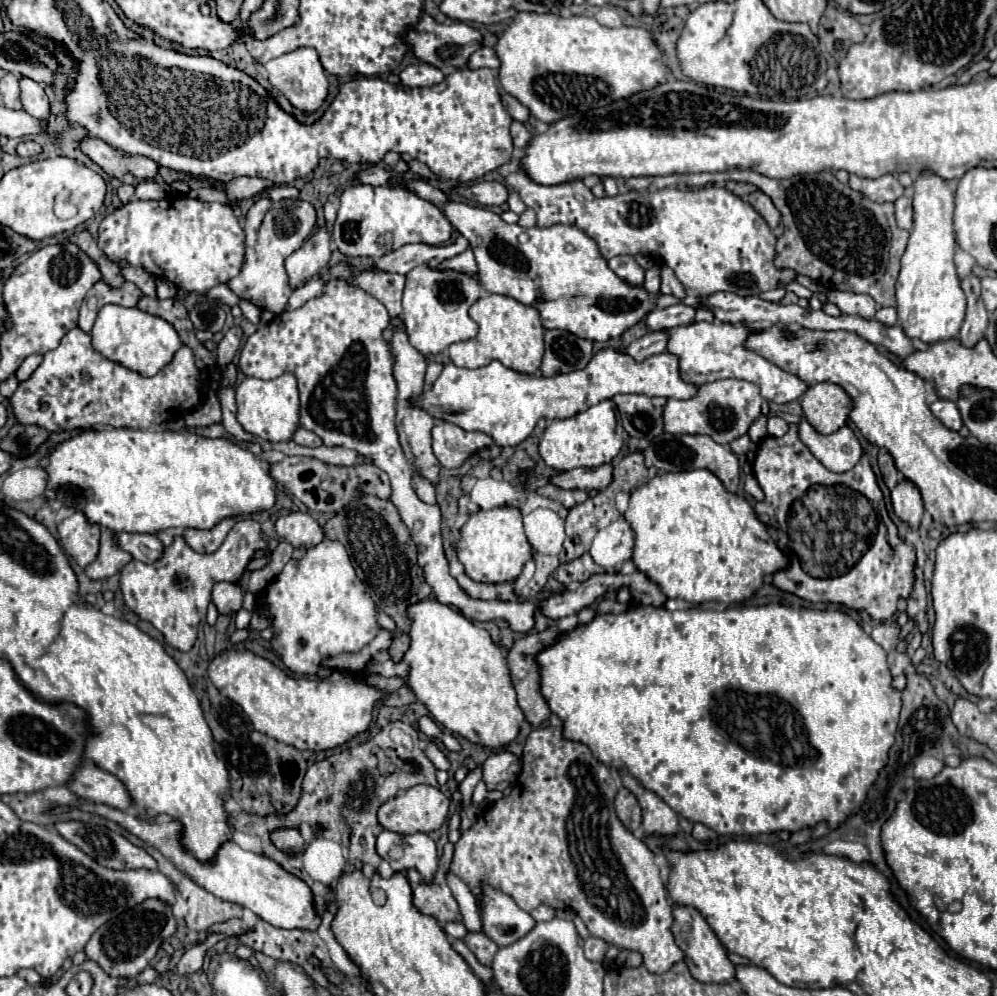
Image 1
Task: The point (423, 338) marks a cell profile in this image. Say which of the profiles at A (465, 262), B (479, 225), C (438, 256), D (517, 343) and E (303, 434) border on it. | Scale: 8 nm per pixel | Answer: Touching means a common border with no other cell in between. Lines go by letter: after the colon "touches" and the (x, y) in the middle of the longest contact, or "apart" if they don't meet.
A: touches (456, 271)
B: touches (480, 284)
C: touches (419, 265)
D: touches (473, 320)
E: apart

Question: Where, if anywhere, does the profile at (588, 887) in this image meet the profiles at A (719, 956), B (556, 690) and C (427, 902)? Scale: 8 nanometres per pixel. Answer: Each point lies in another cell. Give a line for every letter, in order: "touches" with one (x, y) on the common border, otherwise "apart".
A: touches (673, 935)
B: touches (589, 749)
C: touches (451, 857)

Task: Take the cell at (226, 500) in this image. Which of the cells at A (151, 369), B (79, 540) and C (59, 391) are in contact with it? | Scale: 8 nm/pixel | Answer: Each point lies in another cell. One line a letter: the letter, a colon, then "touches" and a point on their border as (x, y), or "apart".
A: apart
B: touches (87, 517)
C: touches (122, 427)

